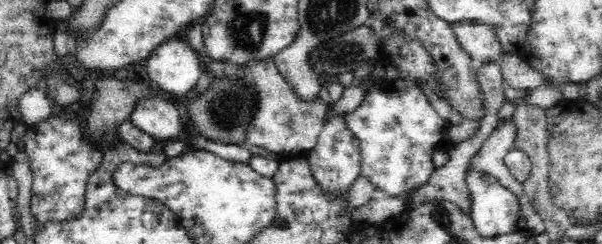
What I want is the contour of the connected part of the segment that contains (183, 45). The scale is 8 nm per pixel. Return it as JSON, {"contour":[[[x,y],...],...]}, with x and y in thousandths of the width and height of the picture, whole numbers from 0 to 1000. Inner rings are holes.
{"contour":[[[274,168],[244,238],[244,299],[272,377],[291,398],[324,361],[336,303],[331,225],[314,168]]]}

